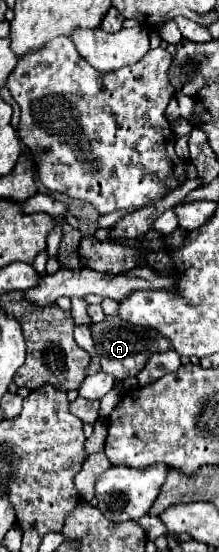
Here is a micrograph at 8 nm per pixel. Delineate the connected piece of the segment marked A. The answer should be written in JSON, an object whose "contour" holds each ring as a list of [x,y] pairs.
{"contour":[[[107,316],[103,322],[97,322],[91,326],[93,338],[99,338],[99,344],[95,346],[95,352],[99,354],[101,370],[111,374],[115,380],[125,380],[129,376],[137,376],[139,370],[145,366],[149,354],[157,350],[169,350],[169,342],[155,330],[131,326],[117,316]]]}

